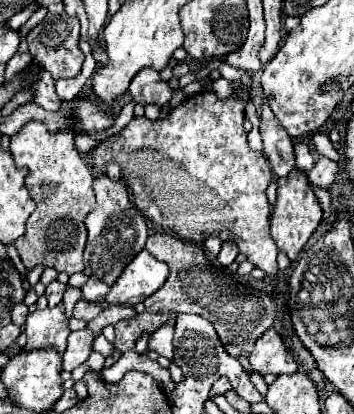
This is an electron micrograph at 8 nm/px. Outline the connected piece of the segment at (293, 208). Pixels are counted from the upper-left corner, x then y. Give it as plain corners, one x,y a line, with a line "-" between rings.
294,169
286,177
280,177
276,183
278,183
278,199
274,215
270,217
270,231
278,249
284,251
290,261
294,261
302,251
302,247
306,245
306,241
310,239
310,235
314,233
314,229
320,225
322,209
316,195
312,193
308,175
304,171

